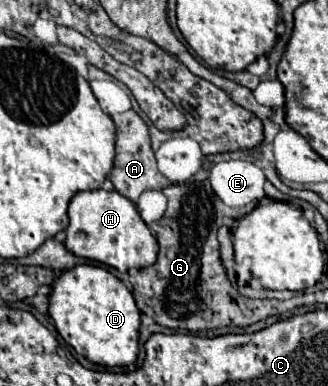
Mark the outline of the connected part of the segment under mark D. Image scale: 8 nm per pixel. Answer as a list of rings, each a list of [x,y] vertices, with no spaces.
[[[78,264],[66,270],[50,292],[48,308],[58,334],[84,358],[100,366],[128,366],[138,356],[140,310],[132,292],[106,268]]]

